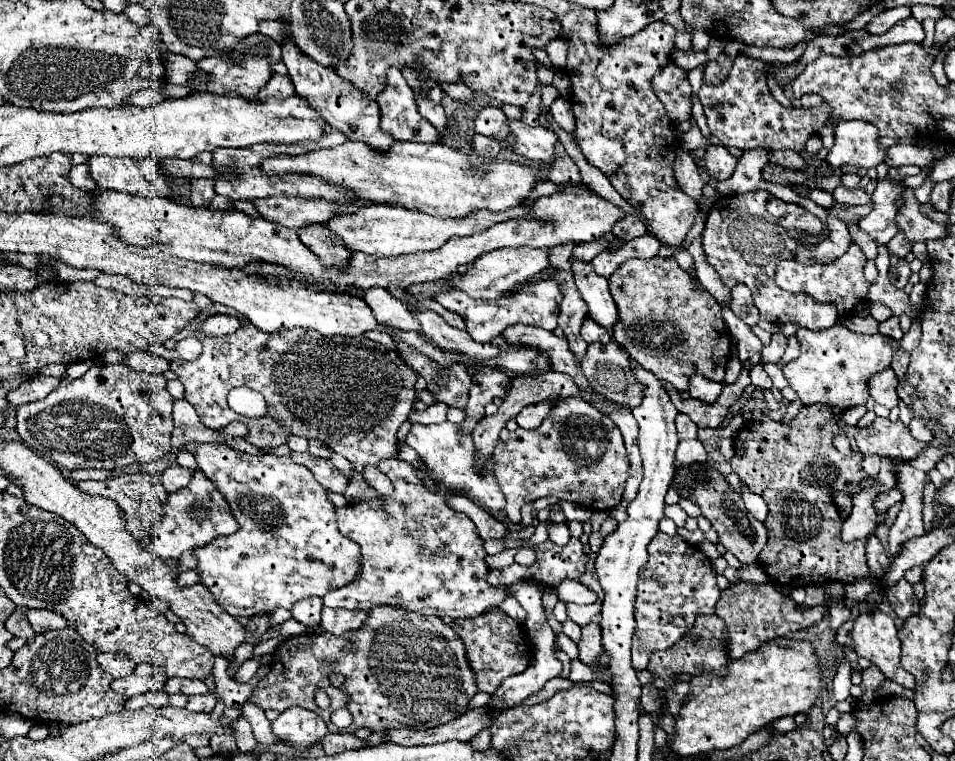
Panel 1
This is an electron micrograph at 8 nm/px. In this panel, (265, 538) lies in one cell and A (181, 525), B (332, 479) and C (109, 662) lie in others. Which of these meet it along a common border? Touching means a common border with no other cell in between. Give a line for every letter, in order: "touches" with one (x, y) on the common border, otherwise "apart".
A: touches (226, 505)
B: touches (311, 472)
C: apart

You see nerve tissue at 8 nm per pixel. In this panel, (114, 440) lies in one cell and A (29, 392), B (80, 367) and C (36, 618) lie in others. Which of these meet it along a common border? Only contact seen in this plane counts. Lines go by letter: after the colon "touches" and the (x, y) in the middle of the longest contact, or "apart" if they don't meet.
A: touches (43, 397)
B: touches (82, 374)
C: apart

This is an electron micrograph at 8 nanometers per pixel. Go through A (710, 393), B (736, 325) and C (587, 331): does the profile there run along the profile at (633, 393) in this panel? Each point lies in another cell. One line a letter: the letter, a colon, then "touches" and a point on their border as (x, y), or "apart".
A: apart
B: apart
C: touches (600, 342)

